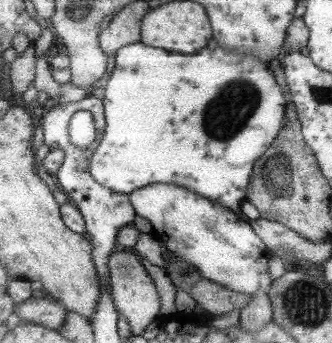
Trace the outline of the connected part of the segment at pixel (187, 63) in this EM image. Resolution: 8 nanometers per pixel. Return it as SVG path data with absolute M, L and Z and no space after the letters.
M141 42L121 48L115 62L105 89L107 128L89 161L95 181L119 194L131 194L157 183L174 184L229 207L249 223L241 206L247 200L256 161L280 136L287 104L281 86L265 63L253 55L223 48L205 48L199 54L171 54Z

